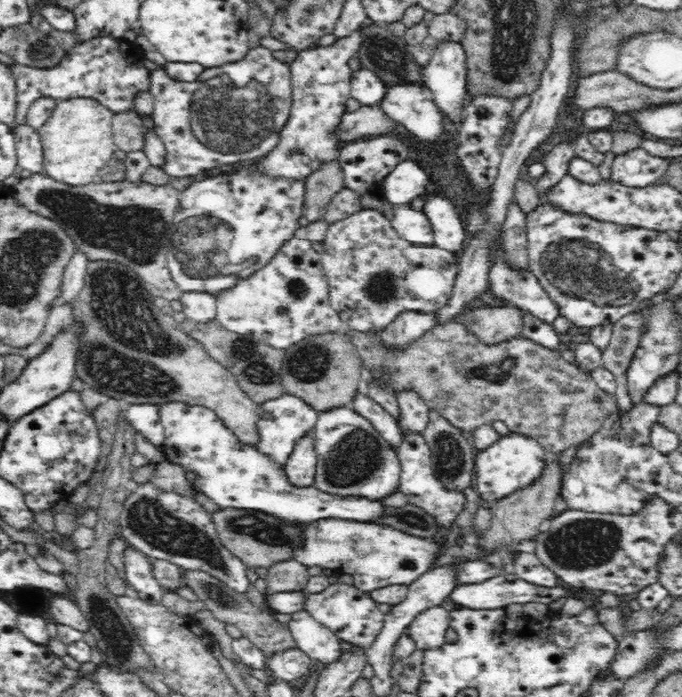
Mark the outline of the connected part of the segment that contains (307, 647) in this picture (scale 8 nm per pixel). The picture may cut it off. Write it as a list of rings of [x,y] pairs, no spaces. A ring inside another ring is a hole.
[[[308,611],[294,612],[289,623],[296,647],[311,659],[325,665],[339,661],[342,652],[340,639],[327,626],[314,620]]]

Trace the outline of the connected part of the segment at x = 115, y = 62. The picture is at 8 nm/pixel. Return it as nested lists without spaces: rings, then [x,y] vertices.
[[[96,37],[79,42],[54,68],[12,66],[11,76],[17,88],[17,111],[13,131],[27,123],[27,114],[34,101],[51,98],[68,101],[71,98],[92,98],[115,114],[134,111],[134,98],[150,88],[150,70],[144,66],[144,54],[135,44],[112,37]]]

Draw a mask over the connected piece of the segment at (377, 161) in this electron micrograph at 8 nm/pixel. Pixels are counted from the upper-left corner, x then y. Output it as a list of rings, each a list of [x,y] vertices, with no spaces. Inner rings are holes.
[[[386,135],[371,136],[367,140],[344,145],[339,150],[338,158],[344,169],[345,187],[359,194],[359,199],[362,200],[361,208],[379,211],[382,206],[380,199],[383,198],[379,190],[379,182],[386,178],[399,162],[410,158],[410,146],[398,138],[390,138]]]

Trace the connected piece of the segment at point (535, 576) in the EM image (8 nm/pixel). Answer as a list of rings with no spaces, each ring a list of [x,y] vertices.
[[[516,552],[512,559],[512,568],[514,568],[516,579],[520,578],[530,584],[546,588],[562,585],[559,578],[540,562],[535,553]]]

